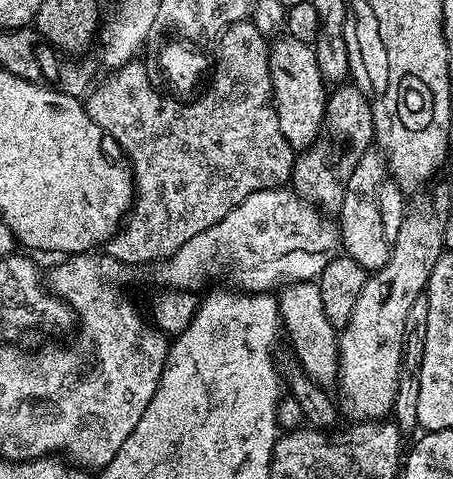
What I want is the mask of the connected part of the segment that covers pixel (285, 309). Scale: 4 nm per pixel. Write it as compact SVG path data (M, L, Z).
M318 282L286 284L277 295L279 315L282 317L283 329L291 341L293 351L299 361L298 366L315 384L324 389L334 386L339 374L339 342L338 330L325 314L321 291Z

